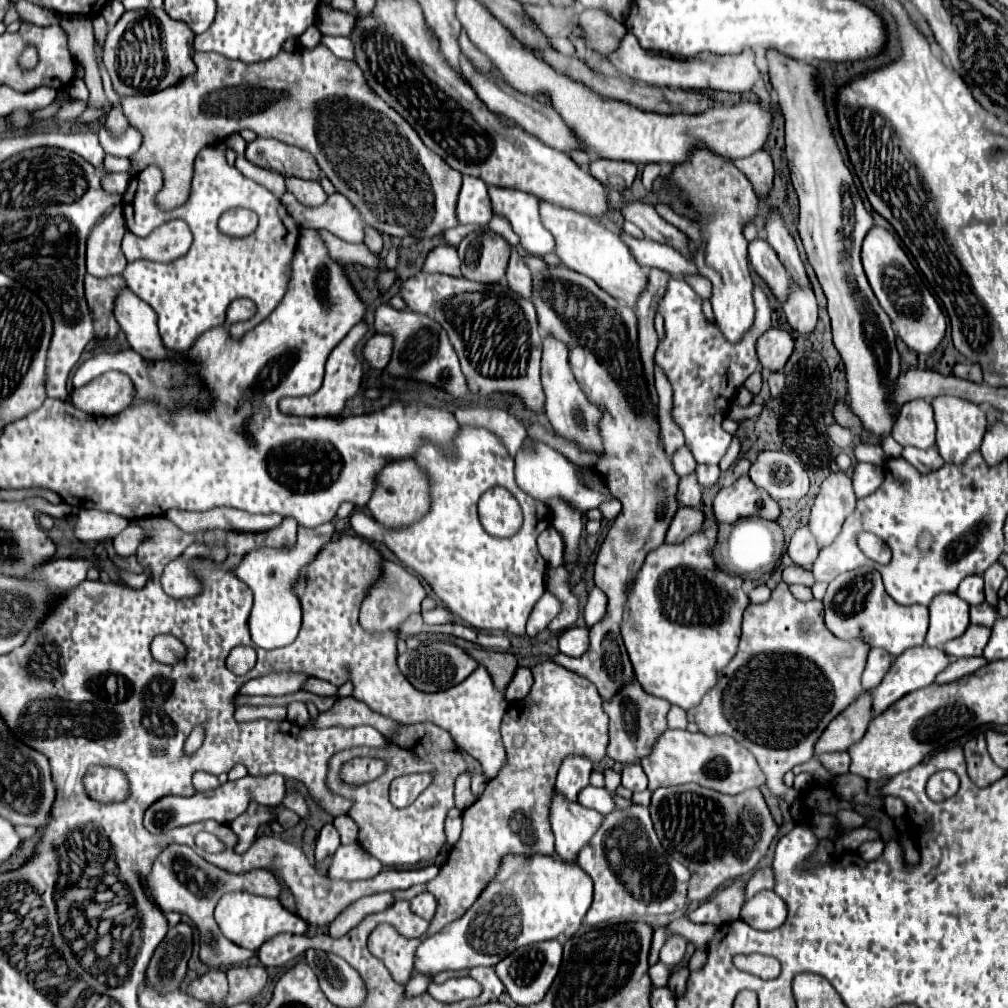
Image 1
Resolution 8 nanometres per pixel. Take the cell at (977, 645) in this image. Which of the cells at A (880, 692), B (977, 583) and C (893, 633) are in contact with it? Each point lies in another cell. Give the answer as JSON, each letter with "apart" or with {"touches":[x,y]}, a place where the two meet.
{"A":{"touches":[947,653]},"B":"apart","C":"apart"}

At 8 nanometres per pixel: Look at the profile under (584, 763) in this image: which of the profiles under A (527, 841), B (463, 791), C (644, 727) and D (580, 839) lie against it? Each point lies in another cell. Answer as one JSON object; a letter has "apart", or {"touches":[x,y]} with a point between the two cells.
{"A":{"touches":[568,755]},"B":"apart","C":"apart","D":{"touches":[564,796]}}

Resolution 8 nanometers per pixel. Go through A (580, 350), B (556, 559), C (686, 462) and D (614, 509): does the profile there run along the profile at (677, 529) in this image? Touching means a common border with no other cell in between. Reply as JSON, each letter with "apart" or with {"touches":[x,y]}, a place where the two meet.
{"A":{"touches":[669,524]},"B":"apart","C":"apart","D":"apart"}

